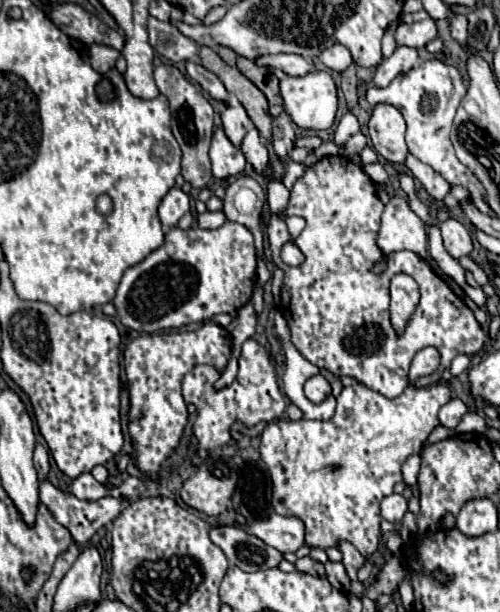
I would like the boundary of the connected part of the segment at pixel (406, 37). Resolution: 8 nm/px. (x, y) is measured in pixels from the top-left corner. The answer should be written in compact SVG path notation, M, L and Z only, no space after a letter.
M426 18L422 22L414 22L414 24L400 24L396 28L398 46L424 48L426 42L430 42L434 38L438 38L438 28L432 18Z

